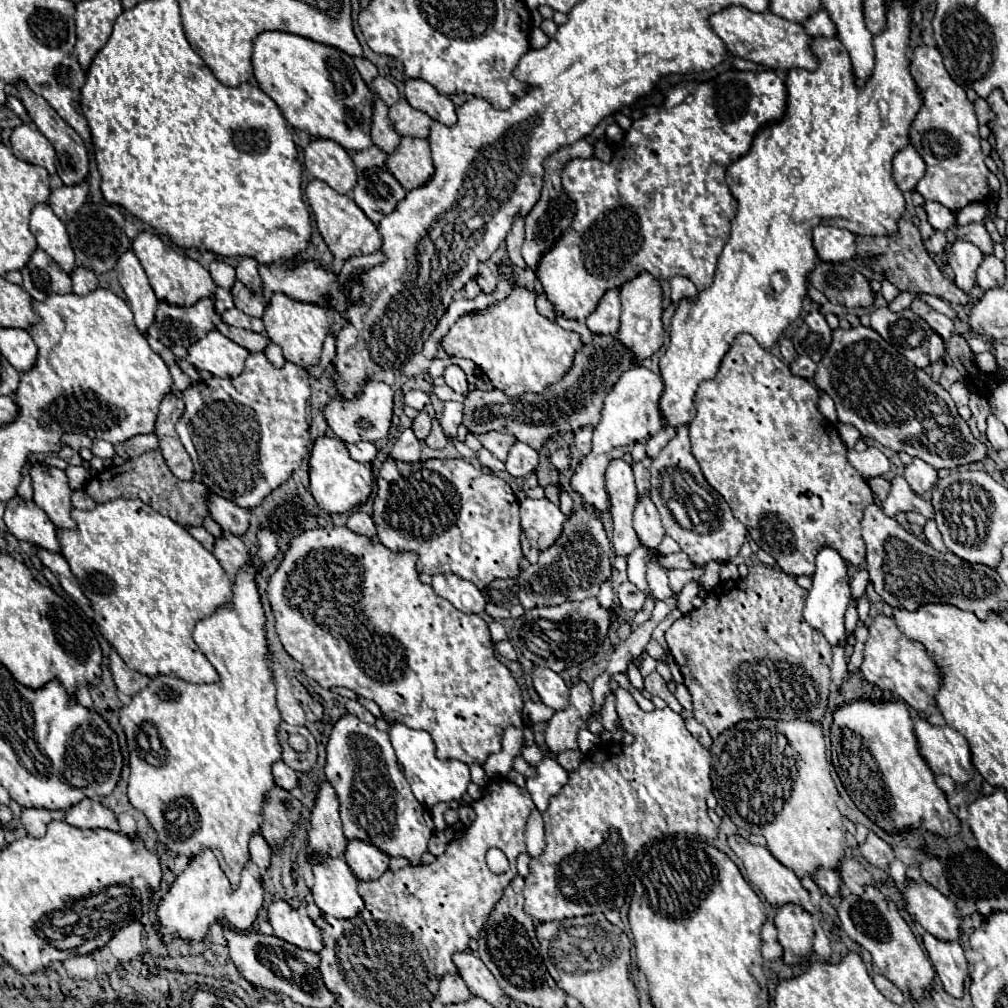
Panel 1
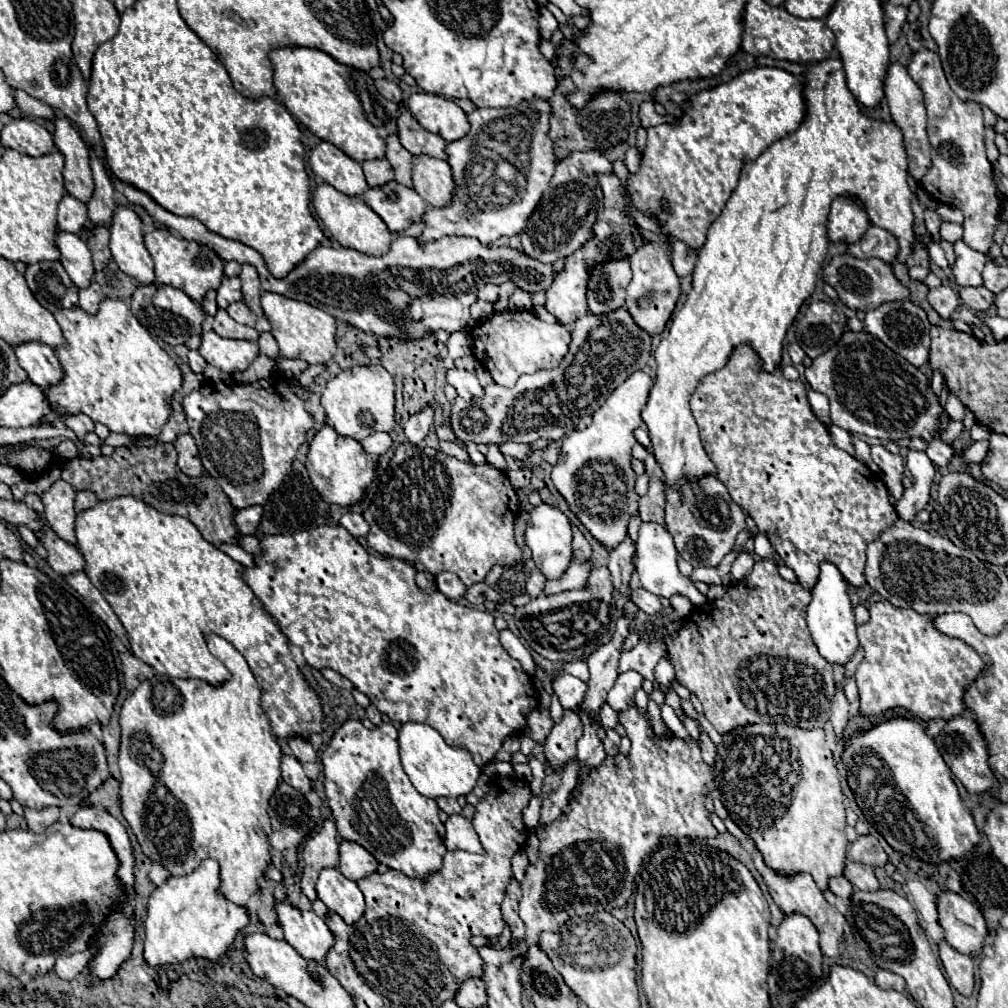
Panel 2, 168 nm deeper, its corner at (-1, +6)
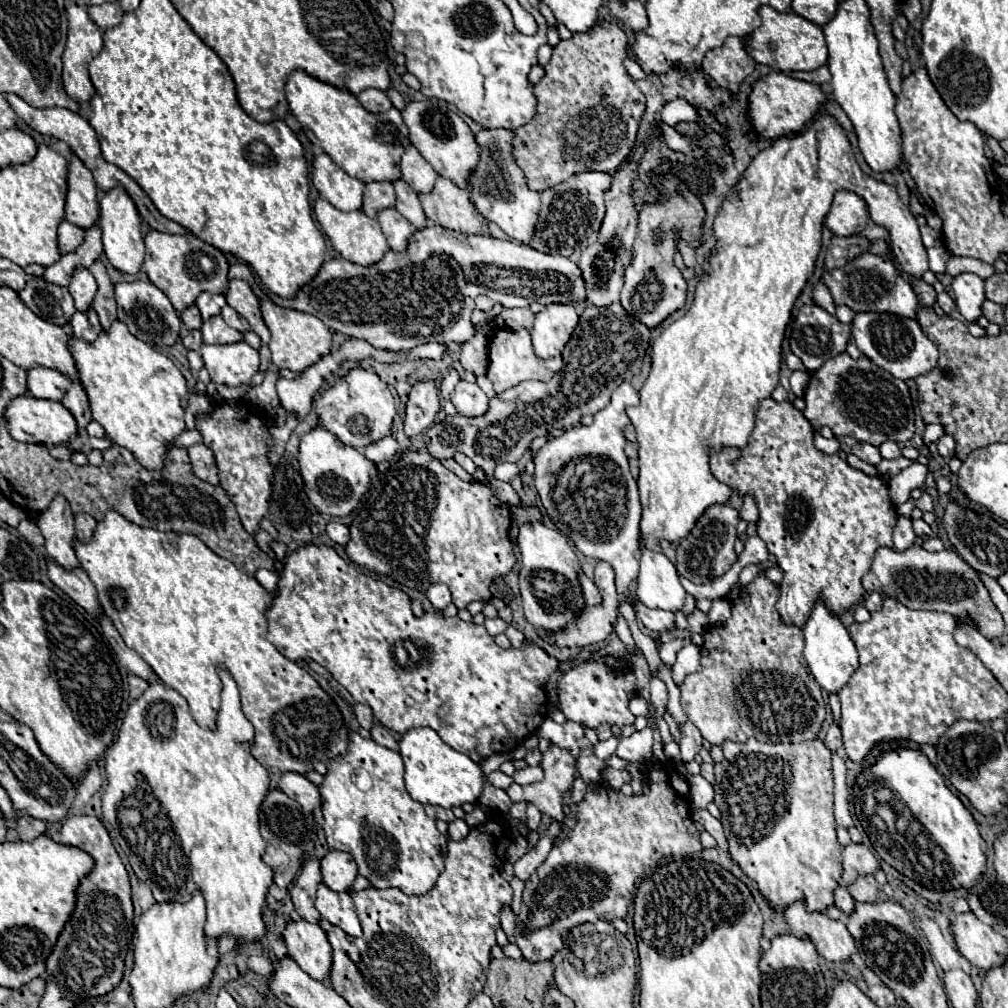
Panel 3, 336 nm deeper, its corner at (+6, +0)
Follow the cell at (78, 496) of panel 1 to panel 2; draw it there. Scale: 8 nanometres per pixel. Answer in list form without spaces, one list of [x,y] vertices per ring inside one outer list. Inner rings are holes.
[[[78,491],[76,493],[76,511],[84,511],[88,507],[94,507],[96,503],[98,503],[98,499],[92,491]]]

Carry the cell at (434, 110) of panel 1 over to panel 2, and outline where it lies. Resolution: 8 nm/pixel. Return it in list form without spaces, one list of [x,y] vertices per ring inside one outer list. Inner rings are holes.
[[[420,91],[410,95],[408,109],[424,129],[442,135],[446,141],[456,141],[468,133],[466,113],[452,99]]]

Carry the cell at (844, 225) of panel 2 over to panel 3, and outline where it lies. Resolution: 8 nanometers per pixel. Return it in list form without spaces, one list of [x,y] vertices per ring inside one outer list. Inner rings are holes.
[[[837,191],[825,217],[833,235],[859,235],[867,225],[867,203],[853,191]]]

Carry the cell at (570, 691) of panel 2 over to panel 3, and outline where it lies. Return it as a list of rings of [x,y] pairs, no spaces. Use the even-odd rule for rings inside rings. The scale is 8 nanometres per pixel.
[[[587,661],[583,665],[567,671],[559,681],[559,709],[565,713],[569,721],[575,721],[583,727],[597,729],[601,723],[609,723],[611,727],[625,727],[635,723],[635,715],[629,711],[629,701],[633,699],[635,675],[633,671],[617,669],[607,663]]]

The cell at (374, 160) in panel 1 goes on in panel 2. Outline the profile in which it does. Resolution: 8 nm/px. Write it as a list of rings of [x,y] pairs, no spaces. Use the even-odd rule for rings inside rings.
[[[386,157],[364,161],[362,167],[364,167],[364,175],[366,175],[366,181],[368,181],[370,187],[384,185],[384,183],[388,183],[388,181],[394,179],[394,175],[392,175],[392,165],[388,163]]]

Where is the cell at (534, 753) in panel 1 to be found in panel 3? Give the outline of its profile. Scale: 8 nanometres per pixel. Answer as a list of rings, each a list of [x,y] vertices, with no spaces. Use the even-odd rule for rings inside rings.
[[[531,803],[531,805],[527,807],[527,835],[533,833],[533,831],[539,827],[539,823],[541,823],[541,813],[539,813],[539,809]]]

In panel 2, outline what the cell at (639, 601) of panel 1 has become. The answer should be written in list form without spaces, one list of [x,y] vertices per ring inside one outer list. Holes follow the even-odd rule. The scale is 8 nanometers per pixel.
[[[638,587],[638,589],[632,589],[630,591],[630,599],[636,603],[638,609],[642,609],[644,613],[648,615],[660,615],[662,613],[662,605],[660,605],[660,599],[656,595],[652,595],[650,591]]]

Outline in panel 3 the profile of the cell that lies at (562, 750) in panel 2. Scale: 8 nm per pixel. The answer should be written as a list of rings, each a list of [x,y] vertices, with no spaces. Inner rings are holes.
[[[549,747],[549,751],[543,753],[541,767],[545,771],[545,777],[541,783],[522,786],[521,791],[518,791],[518,784],[513,783],[507,795],[511,797],[511,801],[533,803],[551,821],[561,821],[565,817],[563,795],[571,789],[577,773],[575,759],[569,757],[565,749]]]

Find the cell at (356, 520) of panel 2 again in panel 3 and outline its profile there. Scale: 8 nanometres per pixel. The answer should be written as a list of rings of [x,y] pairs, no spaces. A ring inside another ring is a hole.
[[[337,521],[327,523],[327,535],[331,537],[333,543],[339,543],[339,545],[345,545],[349,541],[349,529]]]

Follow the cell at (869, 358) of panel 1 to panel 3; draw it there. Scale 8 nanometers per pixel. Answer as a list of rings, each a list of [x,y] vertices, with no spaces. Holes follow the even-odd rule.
[[[841,353],[829,359],[819,371],[811,375],[805,389],[805,411],[803,415],[813,425],[815,431],[829,427],[835,435],[849,435],[857,441],[867,441],[879,447],[883,441],[891,439],[895,443],[905,443],[913,437],[913,399],[905,381],[877,369],[867,357],[851,359]]]

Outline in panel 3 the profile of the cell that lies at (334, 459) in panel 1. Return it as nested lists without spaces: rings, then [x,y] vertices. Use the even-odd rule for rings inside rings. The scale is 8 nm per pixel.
[[[315,427],[305,437],[301,437],[297,459],[301,477],[305,481],[305,493],[319,513],[327,513],[331,517],[345,517],[359,505],[361,497],[369,489],[373,463],[357,449],[341,443],[337,437],[333,437],[333,433],[323,427]]]

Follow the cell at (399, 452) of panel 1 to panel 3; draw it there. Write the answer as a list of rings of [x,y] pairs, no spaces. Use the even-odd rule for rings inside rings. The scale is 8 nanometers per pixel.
[[[415,381],[409,391],[405,407],[405,435],[413,437],[423,433],[433,425],[435,415],[439,413],[439,389],[435,381]]]

